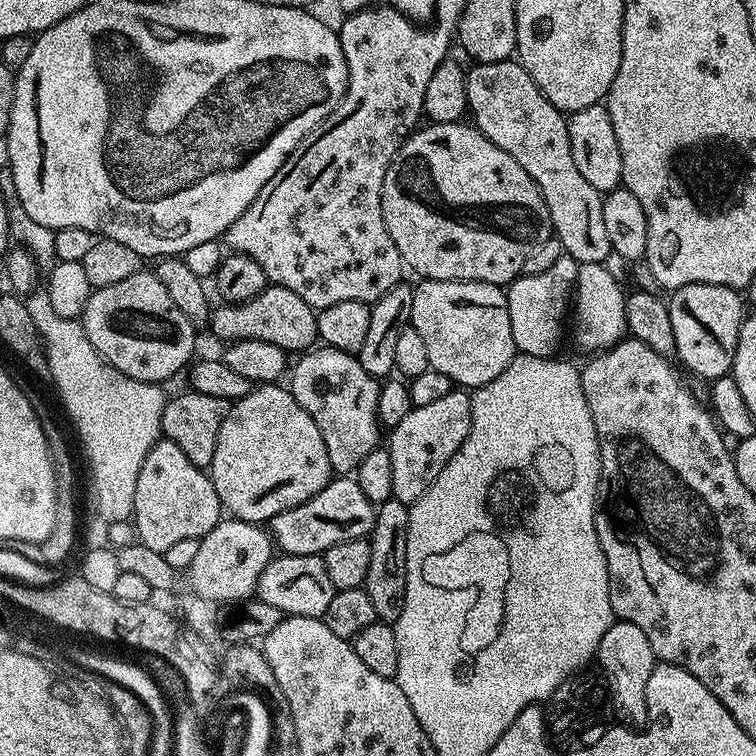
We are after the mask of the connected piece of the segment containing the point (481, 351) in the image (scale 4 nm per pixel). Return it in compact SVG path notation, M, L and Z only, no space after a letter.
M421 279L412 289L414 294L414 306L412 307L412 319L410 326L414 330L418 330L418 335L423 339L426 345L426 358L428 359L428 367L438 374L446 374L446 378L452 380L453 385L459 386L464 390L475 390L482 387L486 382L490 382L494 378L498 378L498 374L502 374L502 370L506 370L506 366L510 366L510 362L518 355L516 343L514 342L514 333L510 331L510 306L508 305L507 291L499 284L487 284L486 282L478 282L477 280L426 280Z

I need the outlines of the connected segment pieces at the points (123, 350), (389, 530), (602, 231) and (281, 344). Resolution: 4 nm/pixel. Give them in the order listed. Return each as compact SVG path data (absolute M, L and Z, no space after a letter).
M141 270L114 286L95 289L84 307L82 323L94 350L109 366L116 368L123 376L147 384L163 385L164 380L170 379L175 372L182 371L184 367L185 371L193 359L192 351L196 348L197 325L192 324L186 314L178 310L178 306L174 306L166 286L158 282L152 270Z
M388 500L376 510L376 521L367 537L370 546L370 570L366 570L366 578L362 585L370 598L370 606L374 606L377 621L395 625L402 614L402 606L406 602L406 534L408 533L409 505Z
M509 58L502 62L489 64L473 63L467 69L468 81L466 94L468 95L468 112L474 121L474 127L480 131L494 146L506 150L526 174L536 181L538 190L546 202L546 210L550 214L552 231L560 240L563 251L576 259L577 264L604 264L607 256L613 255L610 238L606 234L606 221L602 218L604 196L582 174L578 174L578 165L574 162L574 154L570 154L570 134L565 113L560 112L538 90L534 78L526 74L526 70L515 59Z
M269 286L261 290L257 296L244 304L227 302L213 307L210 312L210 329L223 342L234 340L257 340L258 342L274 342L282 351L289 354L300 354L311 349L317 343L316 314L312 308L294 290Z

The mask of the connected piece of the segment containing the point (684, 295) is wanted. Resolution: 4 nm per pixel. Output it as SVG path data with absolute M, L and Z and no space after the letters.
M687 284L667 297L670 326L674 330L675 359L680 359L705 382L729 375L736 357L738 334L746 315L746 300L735 288L721 284Z

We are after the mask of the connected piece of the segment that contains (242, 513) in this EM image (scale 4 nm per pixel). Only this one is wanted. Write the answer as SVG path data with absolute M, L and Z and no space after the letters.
M276 382L256 386L241 400L235 401L222 422L222 430L218 430L218 446L214 446L210 475L223 511L229 517L251 524L263 525L272 520L274 514L282 514L282 510L290 510L306 502L318 494L318 490L325 488L334 476L326 454L326 442L322 442L322 434L318 434L314 418L298 406L287 387L280 386Z

